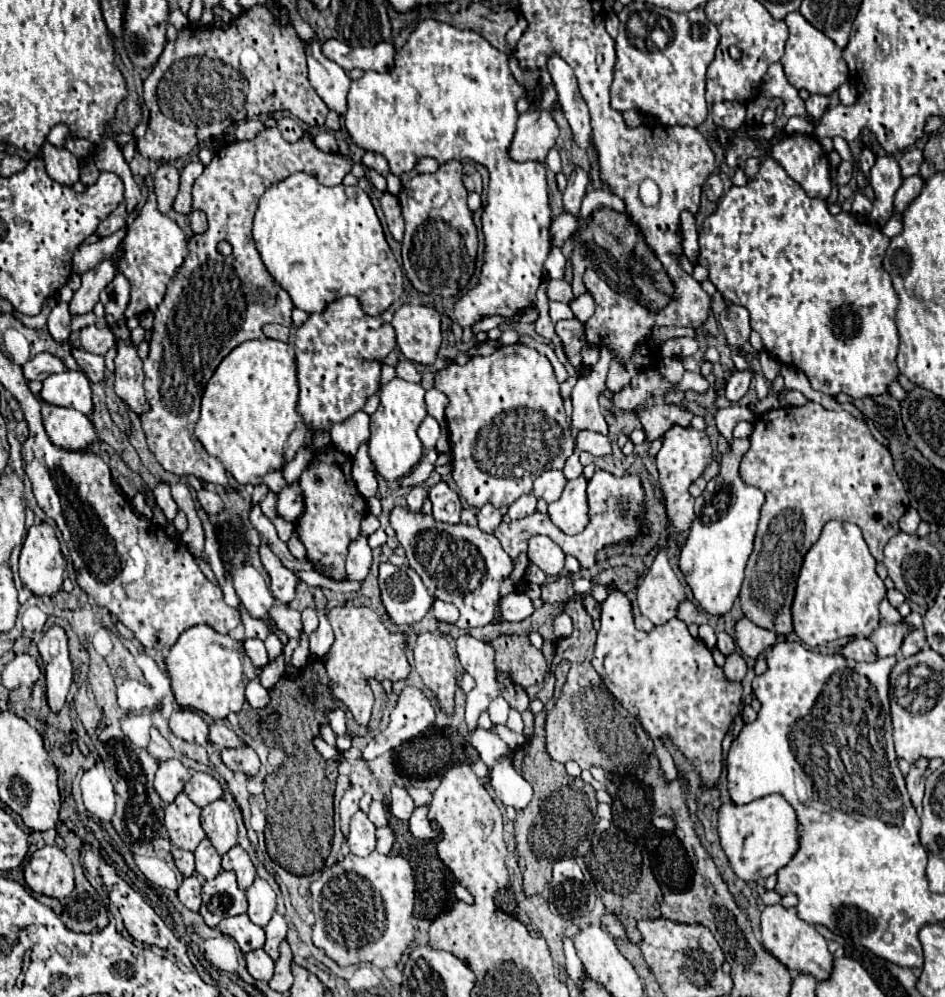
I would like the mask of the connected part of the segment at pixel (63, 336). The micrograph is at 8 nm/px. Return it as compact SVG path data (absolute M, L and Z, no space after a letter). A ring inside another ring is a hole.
M57 303L49 317L47 317L47 329L53 335L53 339L61 345L71 345L69 335L71 335L71 315L67 309L67 303Z

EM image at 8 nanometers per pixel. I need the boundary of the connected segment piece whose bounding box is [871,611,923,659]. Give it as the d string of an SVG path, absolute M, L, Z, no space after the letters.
M913 611L909 617L905 617L905 623L901 623L901 625L881 623L879 629L875 629L875 633L871 635L871 641L877 647L877 657L879 659L889 657L889 655L897 657L901 651L901 643L903 643L905 633L915 627L923 627L921 615L917 611Z

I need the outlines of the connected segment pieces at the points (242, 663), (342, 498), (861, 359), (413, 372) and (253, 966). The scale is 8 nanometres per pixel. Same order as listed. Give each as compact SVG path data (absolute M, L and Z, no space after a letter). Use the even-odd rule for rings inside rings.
M205 625L183 631L177 643L167 651L165 665L179 707L203 711L213 719L225 719L229 713L241 709L245 703L245 685L255 671L251 659L243 653L241 641L235 641L229 635L217 635L217 631Z
M335 447L321 451L303 471L299 483L305 497L305 515L297 521L297 525L307 557L325 565L325 577L341 581L345 577L347 547L351 539L361 533L361 519L367 515L367 503L357 493L351 479L351 459Z
M767 159L767 161L759 163L759 171L755 175L755 179L749 179L747 185L743 185L743 187L733 185L723 195L717 211L713 211L709 217L705 217L705 221L699 229L699 257L697 257L699 261L697 263L701 263L701 265L707 263L709 281L719 289L719 293L725 299L729 299L729 301L733 301L733 303L737 303L749 311L751 329L755 329L761 335L765 351L775 355L783 365L791 363L795 369L803 371L813 389L823 391L823 393L833 395L833 397L839 393L845 393L853 399L859 399L865 395L887 393L887 385L891 381L895 381L899 375L897 361L895 361L897 347L899 347L899 333L897 333L897 325L895 325L895 313L897 313L899 299L897 299L897 293L893 291L893 285L891 285L887 271L883 269L883 253L889 247L889 243L891 243L891 239L887 235L883 235L883 231L879 227L873 227L869 221L863 221L853 213L831 215L827 209L827 203L823 199L809 197L799 187L799 183L795 183L785 173L785 169L781 169L781 165L775 159Z
M401 359L397 365L395 365L395 373L399 379L405 379L405 381L413 381L413 383L419 383L421 381L421 373L415 369L415 365L407 359Z
M255 949L255 951L245 953L245 963L247 963L247 971L253 979L269 981L273 977L275 963L263 949Z

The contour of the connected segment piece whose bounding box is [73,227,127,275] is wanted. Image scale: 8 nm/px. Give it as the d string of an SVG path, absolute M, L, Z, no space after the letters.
M121 227L119 231L115 231L113 235L109 237L103 237L99 239L97 243L93 245L83 245L75 251L73 255L73 271L77 275L83 275L87 273L89 269L93 269L95 265L99 265L103 259L107 259L109 255L113 255L121 243L121 239L125 237L125 231L127 227Z

